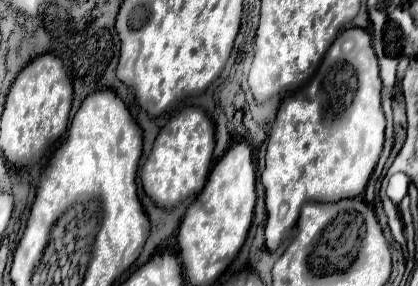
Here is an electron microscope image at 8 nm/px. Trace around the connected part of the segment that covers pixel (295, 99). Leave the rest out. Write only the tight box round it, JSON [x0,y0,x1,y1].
[261,28,385,252]

